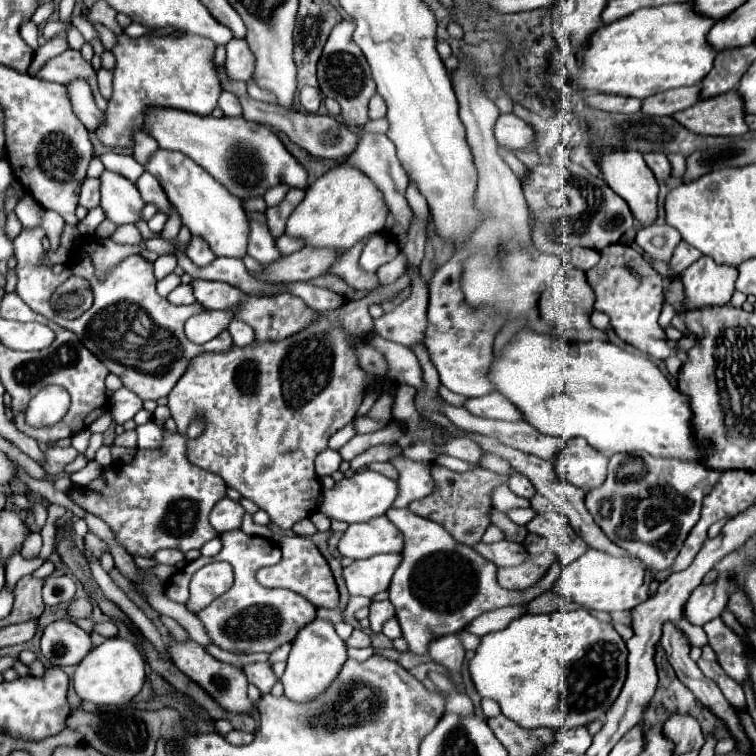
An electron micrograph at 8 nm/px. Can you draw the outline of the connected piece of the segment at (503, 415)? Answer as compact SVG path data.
M491 392L481 398L469 398L465 402L465 408L479 416L479 418L491 418L491 420L505 420L505 422L521 422L525 420L515 404L509 404L501 392Z

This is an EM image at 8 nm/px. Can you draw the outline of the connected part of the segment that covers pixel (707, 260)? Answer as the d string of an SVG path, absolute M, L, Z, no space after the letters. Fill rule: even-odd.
M701 256L681 274L681 282L685 286L685 304L689 306L727 304L735 290L737 266L721 266L711 256Z

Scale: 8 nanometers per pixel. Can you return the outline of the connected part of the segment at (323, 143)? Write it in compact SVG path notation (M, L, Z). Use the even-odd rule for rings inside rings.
M215 66L215 70L217 70L219 82L221 82L221 88L233 92L239 98L239 102L243 106L243 118L245 120L255 120L255 122L261 122L261 124L269 124L275 130L285 132L289 136L289 140L293 140L295 144L299 144L301 148L305 148L309 154L313 154L317 158L333 158L333 160L337 160L337 158L349 156L355 150L357 136L345 124L339 124L335 118L331 118L331 116L315 116L315 114L307 114L307 112L293 112L293 110L287 110L287 108L277 108L273 104L263 104L263 102L251 100L247 96L247 84L229 80L229 76L225 76L223 66Z

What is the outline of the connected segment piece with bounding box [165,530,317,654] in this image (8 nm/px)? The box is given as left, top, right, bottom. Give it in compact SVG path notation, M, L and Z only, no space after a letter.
M229 530L221 534L223 548L213 558L197 558L189 562L171 576L169 586L165 586L165 596L173 602L187 602L189 592L189 580L199 570L199 562L211 562L211 560L225 560L233 566L235 572L235 584L229 592L225 592L219 600L213 600L211 606L201 610L197 616L205 624L213 644L217 644L223 650L235 652L235 654L249 654L249 652L273 652L279 646L293 642L297 632L315 618L317 608L307 602L303 596L285 590L285 588L265 588L257 582L257 570L263 566L273 566L281 560L281 550L273 540L261 538L261 536L249 536L241 530Z

